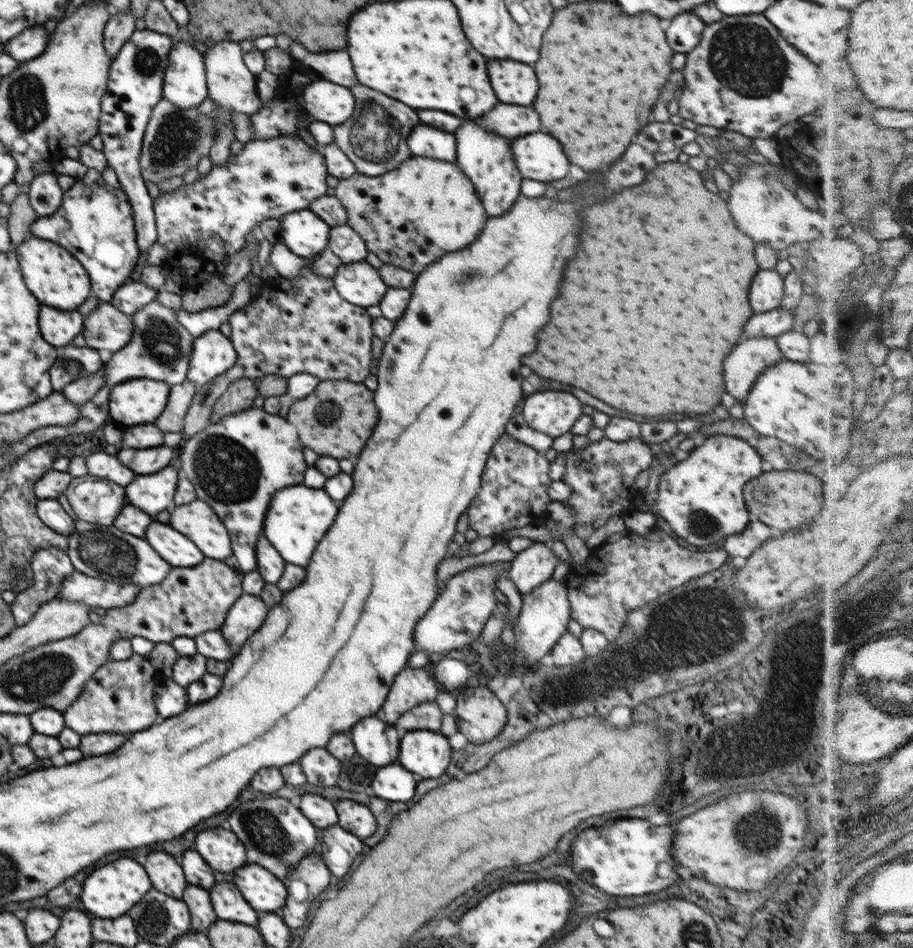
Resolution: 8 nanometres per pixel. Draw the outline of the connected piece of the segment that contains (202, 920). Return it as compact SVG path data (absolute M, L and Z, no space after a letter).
M188 886L182 900L190 908L192 928L196 932L206 932L216 922L216 914L212 910L212 902L210 902L210 896L206 890L202 890L198 886Z

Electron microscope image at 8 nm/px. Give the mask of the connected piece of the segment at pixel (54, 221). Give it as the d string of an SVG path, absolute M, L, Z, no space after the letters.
M75 181L64 191L60 206L50 214L36 219L30 234L54 242L74 256L92 280L92 292L110 302L116 290L130 280L139 258L134 213L128 197L121 188L112 188L106 182L86 185Z

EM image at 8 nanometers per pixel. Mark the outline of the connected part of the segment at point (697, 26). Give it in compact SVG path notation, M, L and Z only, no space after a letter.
M680 14L668 20L666 24L670 24L666 28L667 43L672 46L674 52L682 52L682 54L691 51L700 42L706 25L694 14Z

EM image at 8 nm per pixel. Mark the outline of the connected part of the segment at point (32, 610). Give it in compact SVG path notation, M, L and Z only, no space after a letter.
M58 547L37 550L31 560L30 576L33 580L32 584L16 594L15 601L11 604L16 627L24 626L24 624L30 622L40 606L56 598L62 583L74 569L67 551Z

